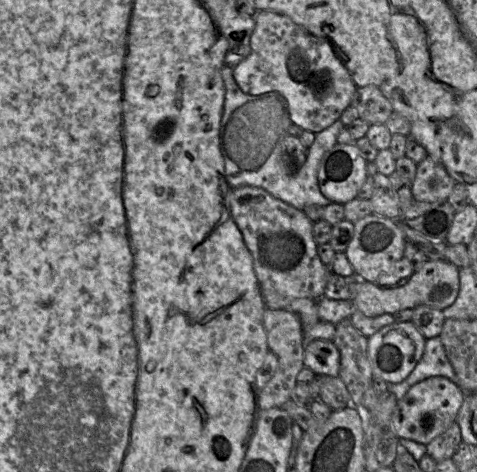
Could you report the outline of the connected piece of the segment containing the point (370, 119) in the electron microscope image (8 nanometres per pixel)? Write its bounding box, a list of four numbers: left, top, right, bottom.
[351,86,393,124]

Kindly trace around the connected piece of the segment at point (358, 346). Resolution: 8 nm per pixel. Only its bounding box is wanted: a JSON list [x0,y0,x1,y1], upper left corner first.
[333,318,373,407]

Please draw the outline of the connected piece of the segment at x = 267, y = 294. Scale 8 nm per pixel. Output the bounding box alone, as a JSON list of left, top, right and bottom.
[230,185,330,309]

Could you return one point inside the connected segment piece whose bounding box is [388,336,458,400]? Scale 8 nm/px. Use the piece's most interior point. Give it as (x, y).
(433, 362)

